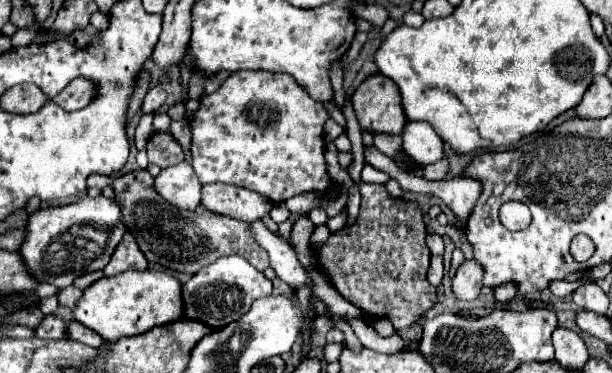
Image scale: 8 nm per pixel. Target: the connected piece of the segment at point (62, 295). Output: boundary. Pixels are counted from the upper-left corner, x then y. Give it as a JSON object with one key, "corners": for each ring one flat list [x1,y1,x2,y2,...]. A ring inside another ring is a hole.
{"corners":[[73,285,68,286,59,292,59,304,73,309,76,302,82,296,82,291]]}

